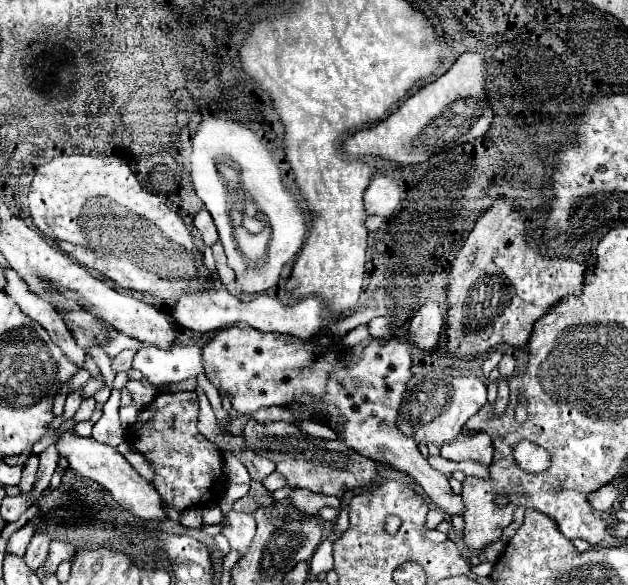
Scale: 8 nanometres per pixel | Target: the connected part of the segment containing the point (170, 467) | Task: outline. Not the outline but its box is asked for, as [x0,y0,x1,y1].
[128,392,226,512]

